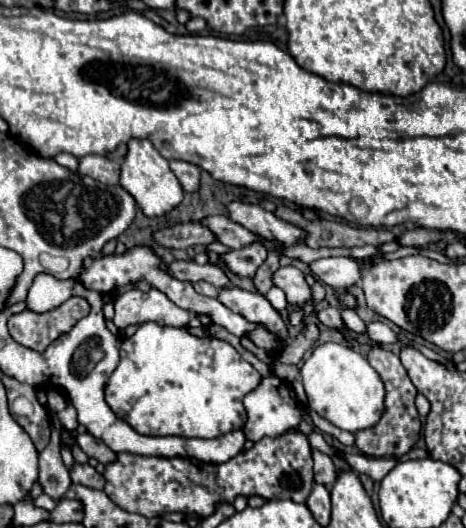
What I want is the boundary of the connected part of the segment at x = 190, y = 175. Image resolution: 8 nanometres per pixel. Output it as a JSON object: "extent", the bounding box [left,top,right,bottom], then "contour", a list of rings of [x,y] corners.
{"extent":[171,159,201,191],"contour":[[[173,159],[171,161],[171,171],[175,173],[175,177],[179,179],[183,191],[197,191],[199,189],[199,175],[201,175],[201,169],[193,163],[187,163],[187,161],[177,161]]]}

